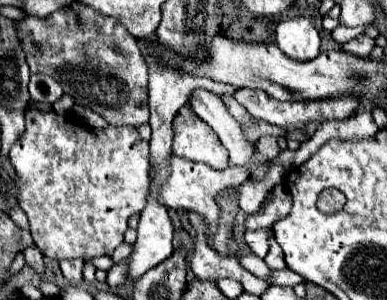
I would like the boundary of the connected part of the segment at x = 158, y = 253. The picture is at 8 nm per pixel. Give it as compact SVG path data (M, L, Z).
M158 189L150 193L146 209L142 209L136 233L138 237L132 245L132 253L126 259L128 263L126 279L130 283L136 283L148 269L162 263L174 251L172 247L174 227L168 217L168 209L164 205L158 205Z

